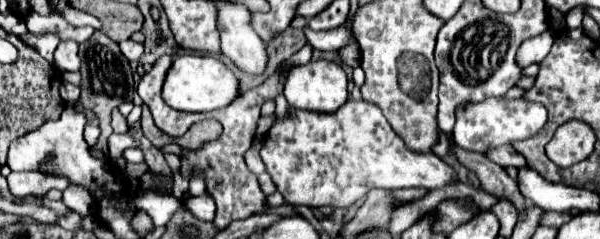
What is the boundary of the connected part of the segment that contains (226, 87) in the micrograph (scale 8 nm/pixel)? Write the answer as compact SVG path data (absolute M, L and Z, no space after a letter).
M186 54L186 56L174 58L174 64L168 70L168 76L162 88L162 98L166 100L166 104L170 104L176 110L212 112L232 104L232 100L238 98L238 88L240 88L240 80L234 76L232 70L228 70L222 58Z

